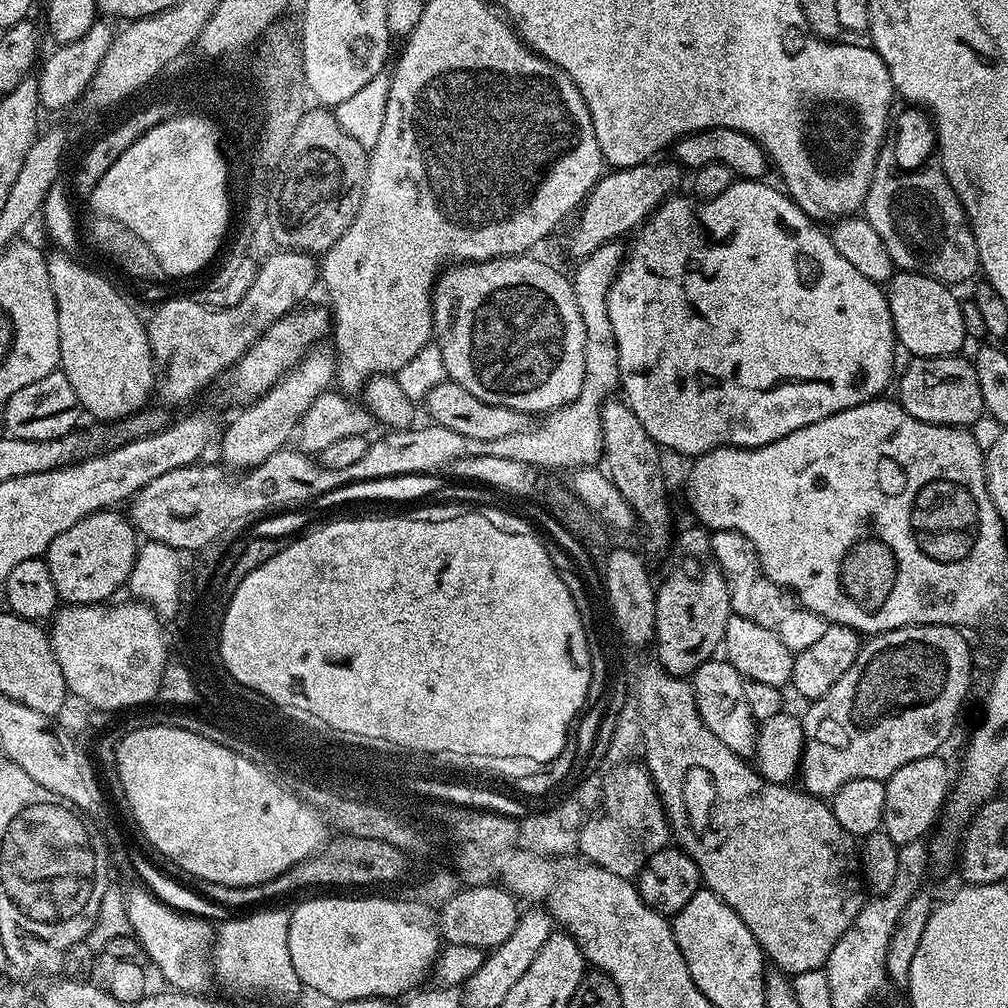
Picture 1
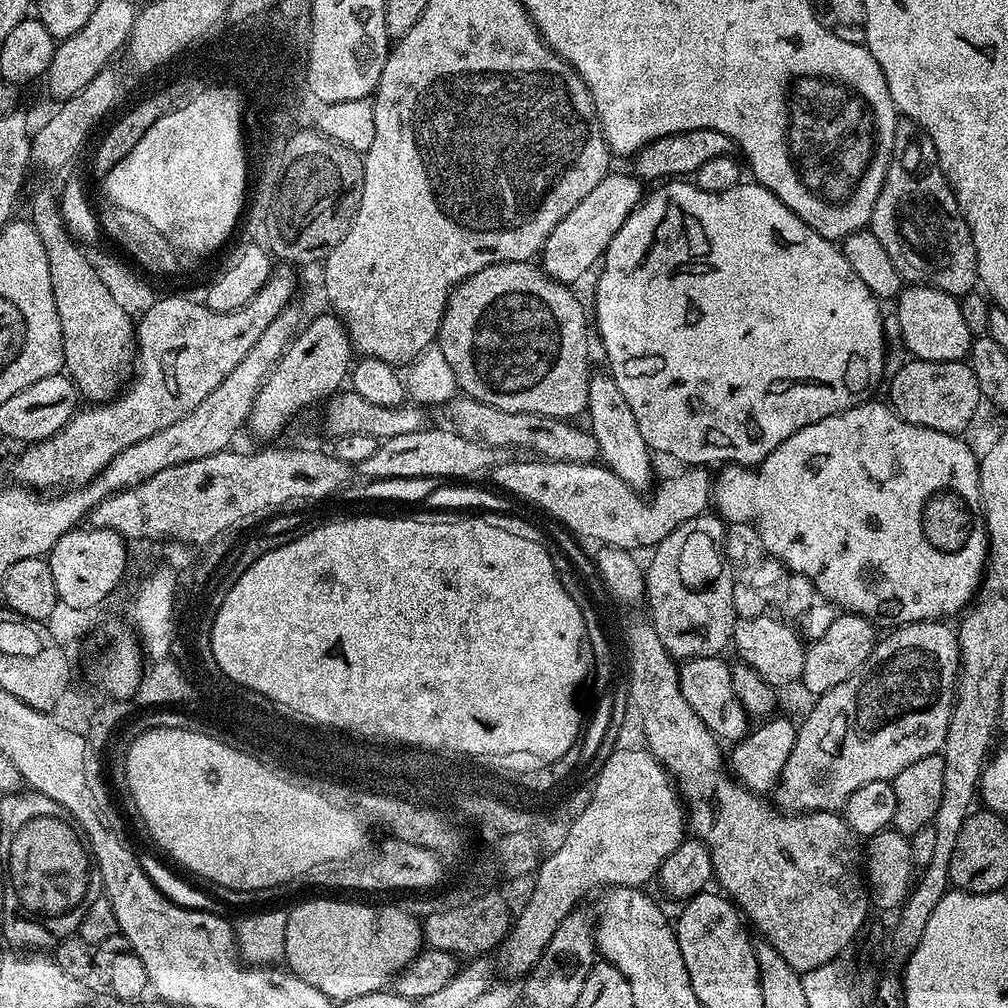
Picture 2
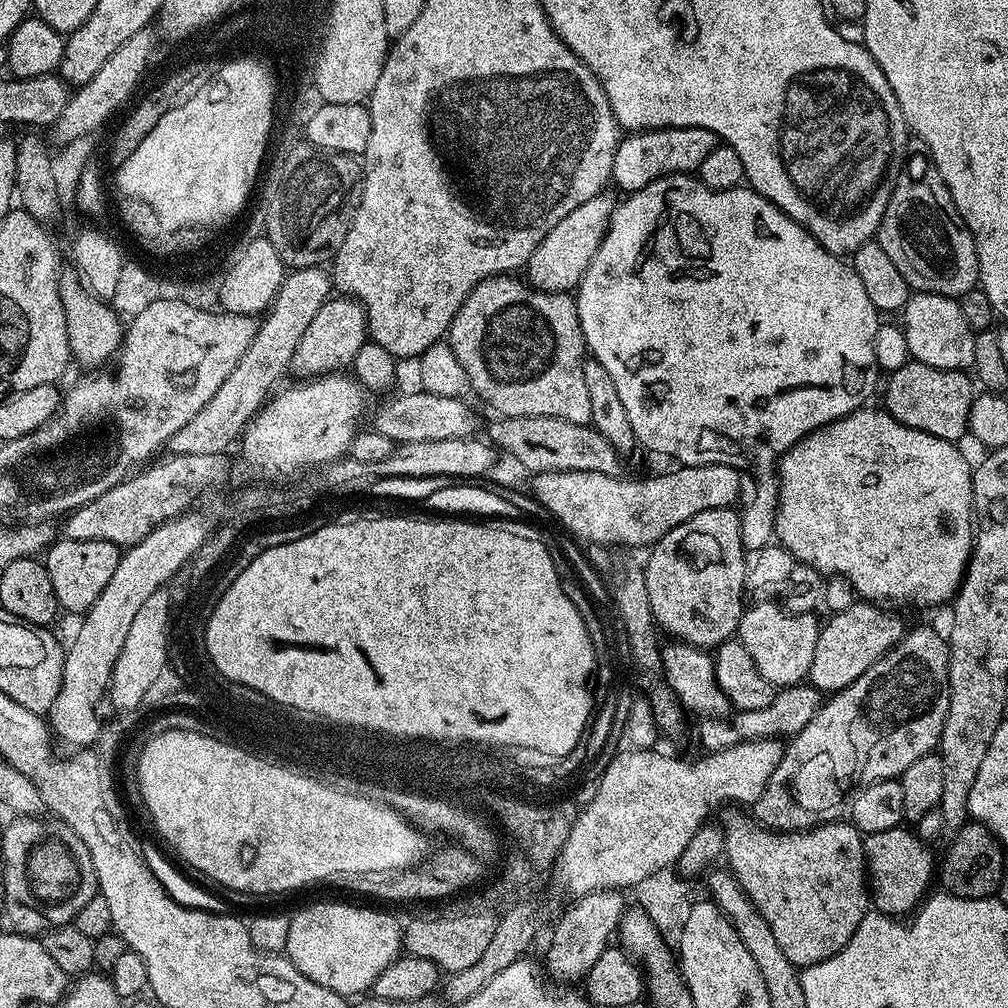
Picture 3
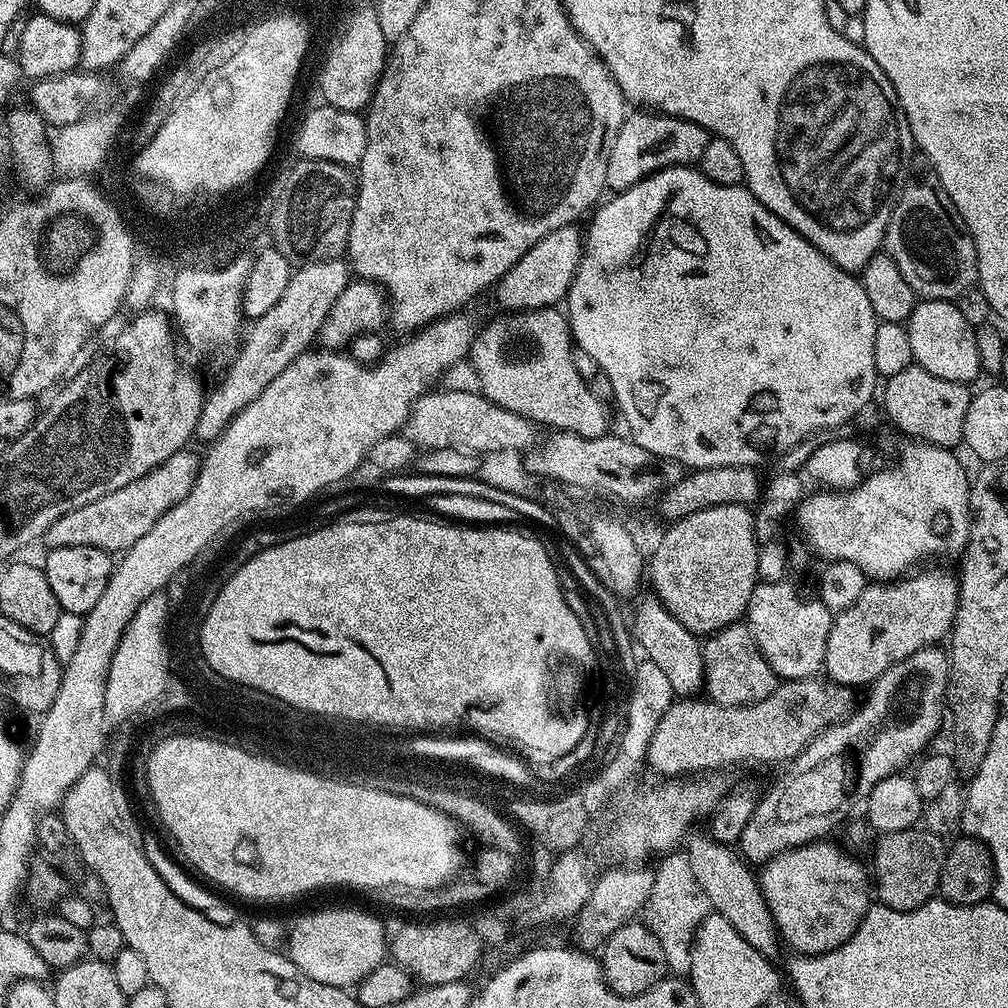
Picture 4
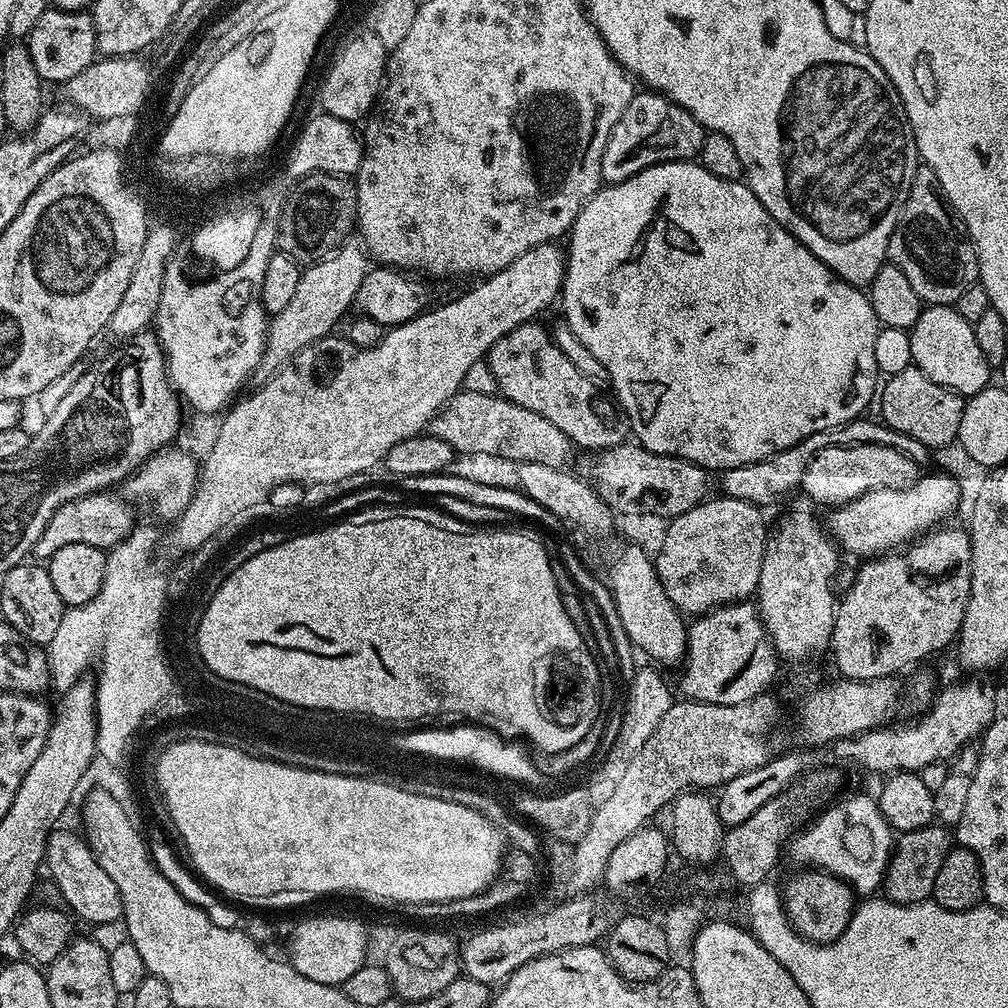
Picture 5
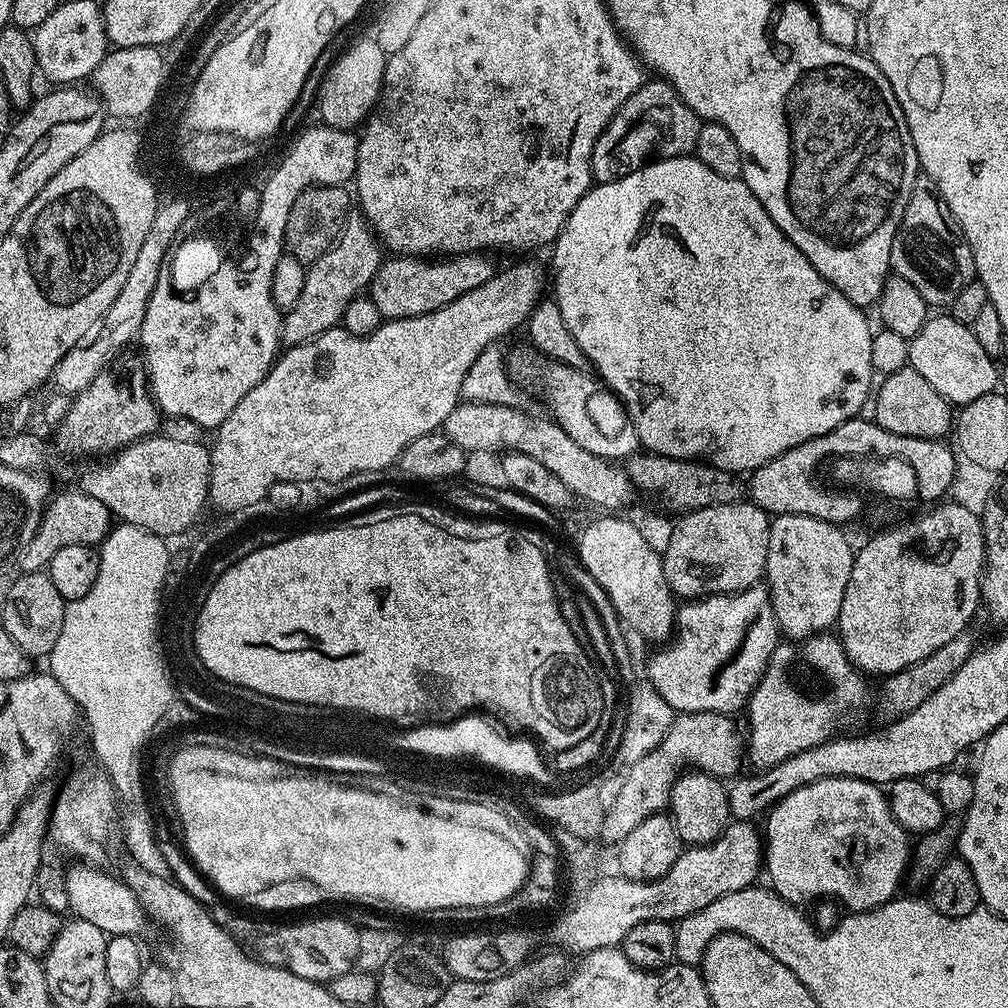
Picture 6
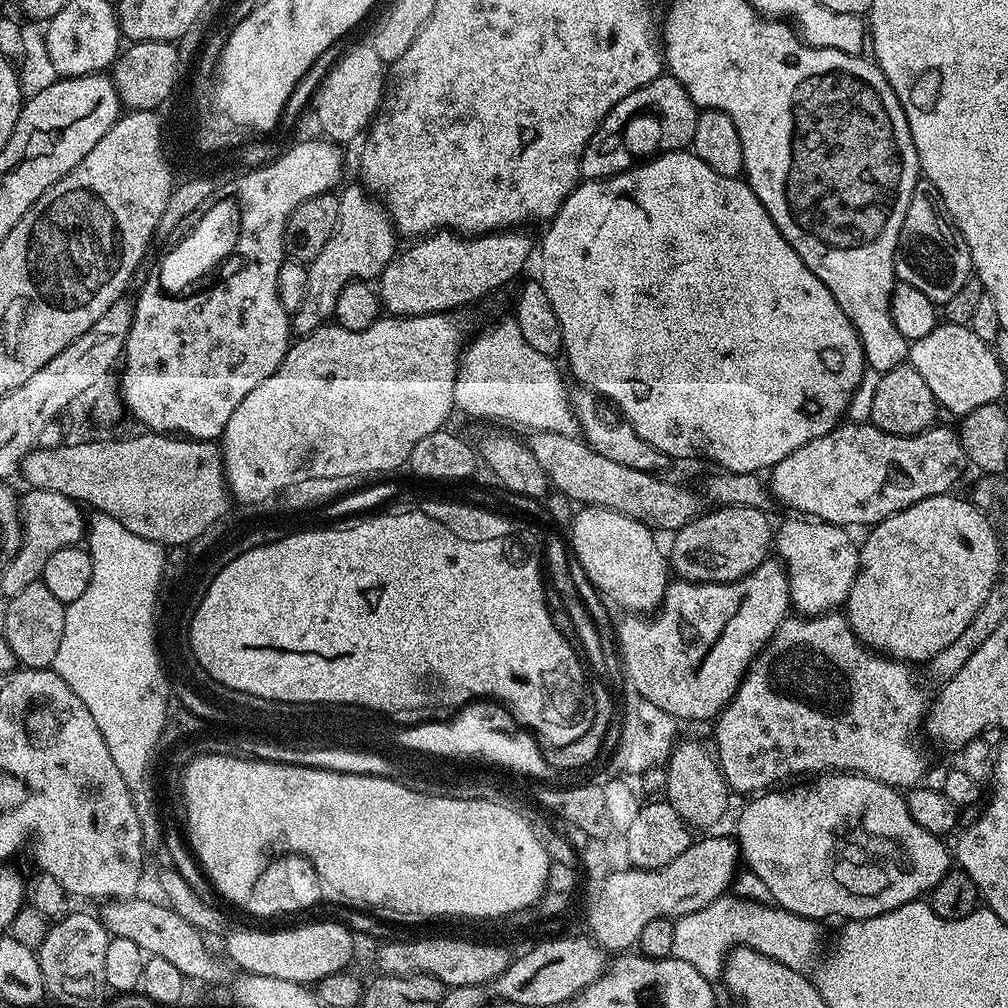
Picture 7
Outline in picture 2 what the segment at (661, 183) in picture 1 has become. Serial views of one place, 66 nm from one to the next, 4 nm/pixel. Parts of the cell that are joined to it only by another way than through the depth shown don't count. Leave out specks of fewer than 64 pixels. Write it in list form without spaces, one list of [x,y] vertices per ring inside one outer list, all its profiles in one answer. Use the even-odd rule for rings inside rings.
[[[609,171],[602,182],[598,182],[598,186],[594,186],[594,190],[590,190],[590,194],[586,194],[586,198],[558,222],[558,226],[554,226],[550,238],[546,238],[544,250],[538,257],[544,273],[551,280],[569,286],[575,285],[575,280],[582,279],[588,271],[591,273],[601,263],[614,234],[622,230],[622,222],[626,222],[628,215],[639,206],[642,199],[640,187],[641,181],[635,175]]]

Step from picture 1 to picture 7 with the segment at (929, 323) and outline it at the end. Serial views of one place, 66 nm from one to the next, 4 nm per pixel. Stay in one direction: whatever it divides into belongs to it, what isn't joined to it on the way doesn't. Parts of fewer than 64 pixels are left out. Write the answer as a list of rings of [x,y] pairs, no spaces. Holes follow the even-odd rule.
[[[937,323],[926,338],[911,341],[907,363],[926,378],[926,386],[930,386],[937,405],[943,411],[945,408],[953,412],[956,418],[963,418],[976,407],[997,403],[1004,392],[1006,370],[996,360],[991,344],[982,342],[967,324]]]

